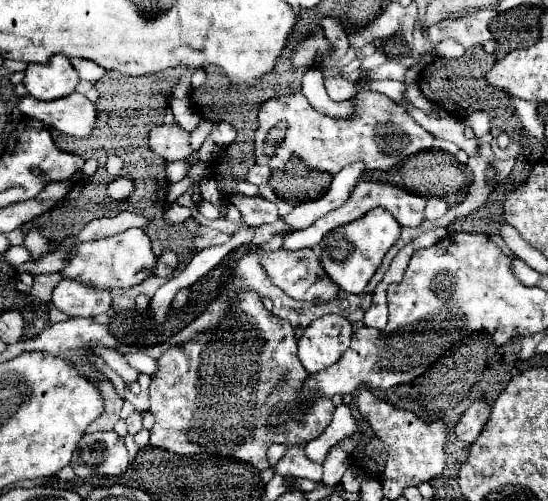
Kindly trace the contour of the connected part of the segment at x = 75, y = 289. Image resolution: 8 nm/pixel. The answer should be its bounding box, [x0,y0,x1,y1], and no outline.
[52,279,110,317]

